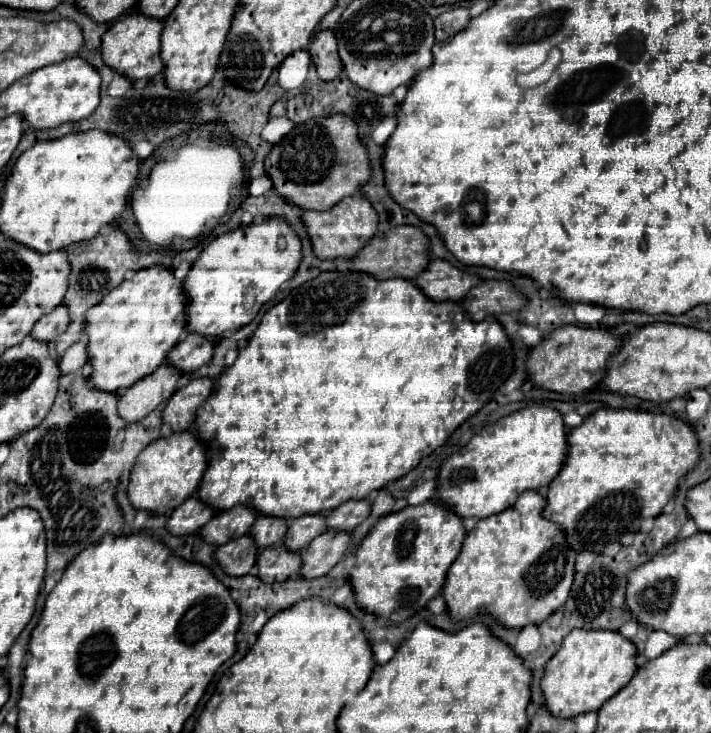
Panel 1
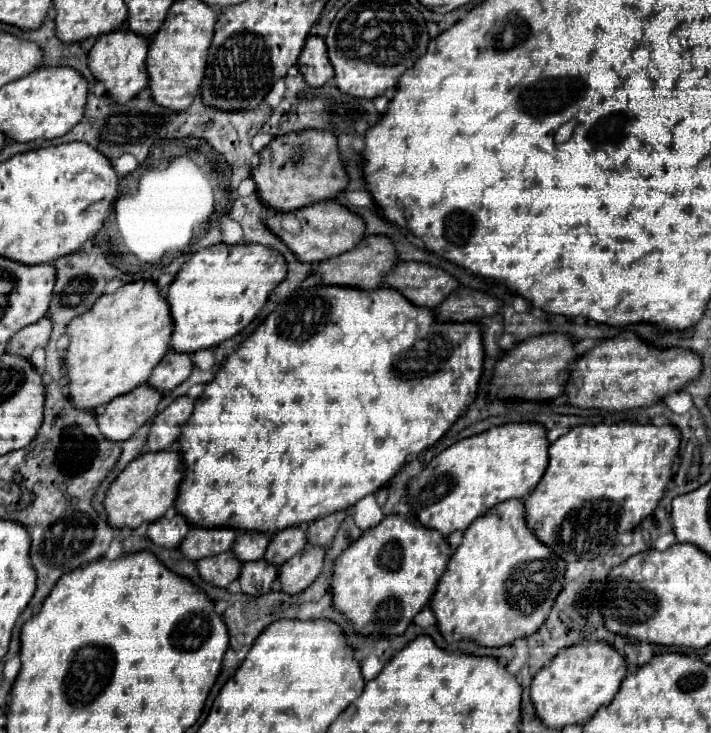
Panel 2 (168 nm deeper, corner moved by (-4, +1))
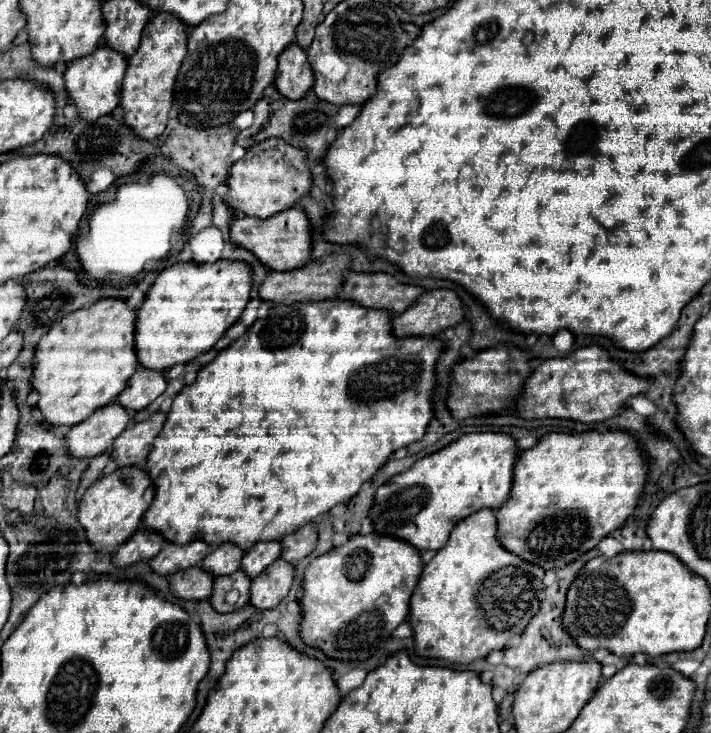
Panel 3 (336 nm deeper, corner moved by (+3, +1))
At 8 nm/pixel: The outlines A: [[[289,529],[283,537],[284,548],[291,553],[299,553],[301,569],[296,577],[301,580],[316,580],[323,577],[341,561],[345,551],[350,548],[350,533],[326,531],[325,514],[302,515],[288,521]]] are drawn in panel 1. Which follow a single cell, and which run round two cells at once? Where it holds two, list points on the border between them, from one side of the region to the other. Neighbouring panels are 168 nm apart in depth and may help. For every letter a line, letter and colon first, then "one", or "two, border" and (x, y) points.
A: two, border (326, 531), (318, 534), (298, 552)

